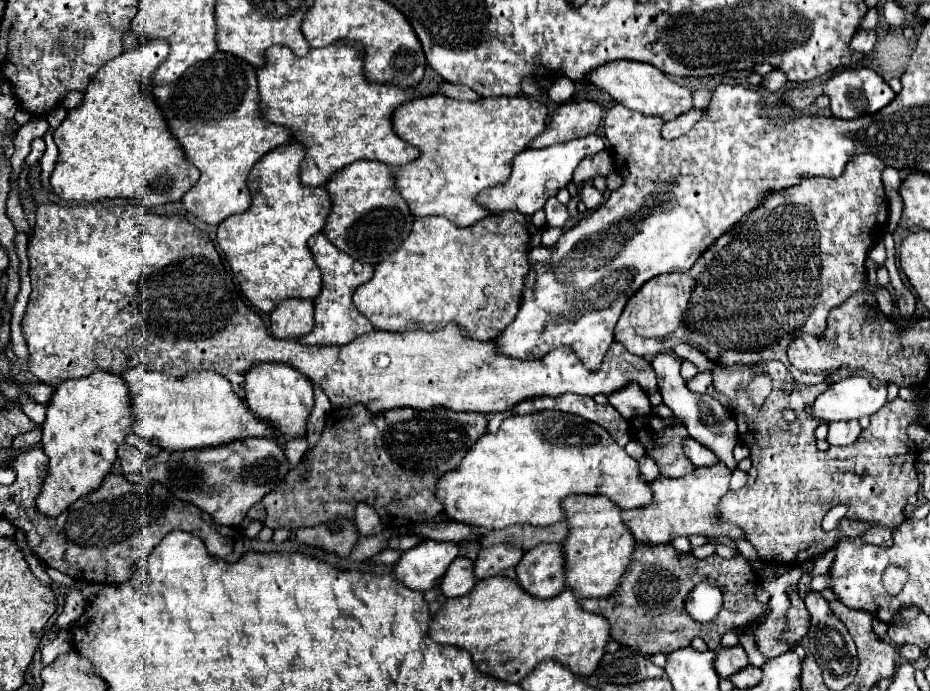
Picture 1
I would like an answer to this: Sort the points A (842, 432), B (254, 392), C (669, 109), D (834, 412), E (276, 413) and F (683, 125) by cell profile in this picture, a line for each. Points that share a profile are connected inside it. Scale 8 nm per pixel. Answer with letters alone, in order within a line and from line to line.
A
B E
C
D
F

